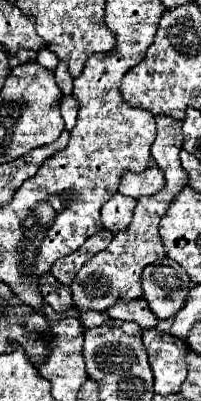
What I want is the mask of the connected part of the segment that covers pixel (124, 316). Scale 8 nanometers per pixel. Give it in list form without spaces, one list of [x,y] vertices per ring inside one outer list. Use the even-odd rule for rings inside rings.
[[[145,298],[117,300],[117,304],[107,308],[105,314],[109,314],[111,318],[117,318],[117,320],[137,322],[141,328],[155,328],[155,316],[153,316],[153,312],[149,312]]]

